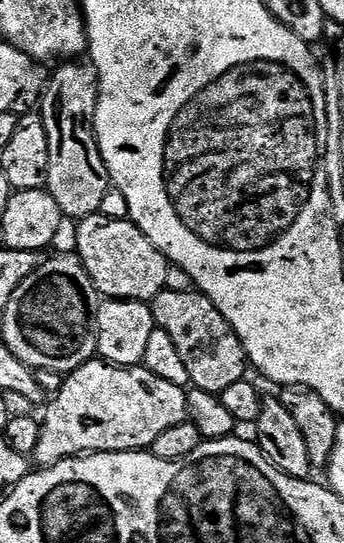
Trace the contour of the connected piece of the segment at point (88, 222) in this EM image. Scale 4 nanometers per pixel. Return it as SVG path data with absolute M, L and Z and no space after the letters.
M96 213L78 220L77 227L77 254L100 296L150 301L165 289L169 260L151 244L149 237L145 237L145 233L141 233L139 226L131 222L130 218L110 219Z

